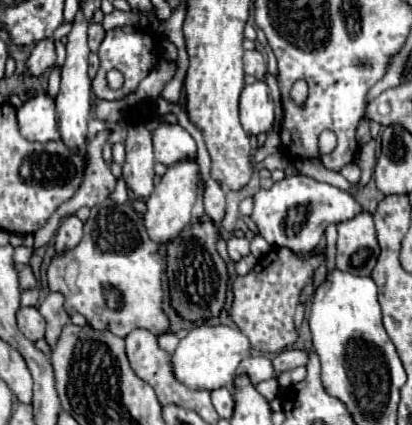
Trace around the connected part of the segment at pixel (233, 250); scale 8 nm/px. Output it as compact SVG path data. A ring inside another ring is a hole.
M232 236L228 240L228 254L234 262L238 262L240 258L244 258L246 254L250 254L250 242L246 238L236 238Z

